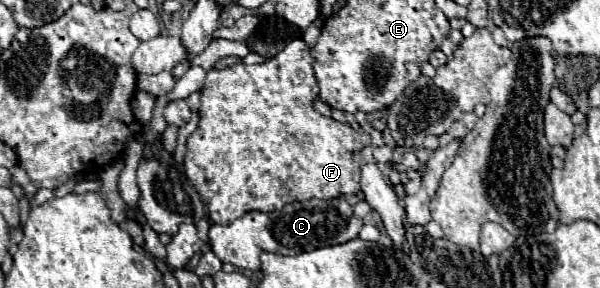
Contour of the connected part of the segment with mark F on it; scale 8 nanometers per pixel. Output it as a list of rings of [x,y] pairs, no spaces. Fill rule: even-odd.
[[[295,39],[291,41],[281,53],[277,53],[275,57],[267,59],[263,65],[245,65],[245,63],[237,63],[233,67],[227,69],[209,69],[205,83],[201,87],[201,107],[199,107],[199,125],[197,131],[193,131],[187,139],[187,153],[185,153],[185,175],[187,179],[193,183],[193,187],[197,189],[197,193],[201,195],[203,203],[207,205],[207,213],[211,217],[213,223],[217,225],[229,225],[231,221],[243,217],[249,211],[277,211],[281,207],[285,207],[287,203],[293,201],[307,201],[311,197],[319,197],[319,199],[333,199],[339,195],[355,195],[359,191],[359,169],[361,169],[361,149],[363,149],[363,137],[351,129],[345,123],[339,123],[331,117],[323,117],[313,109],[313,101],[319,97],[319,87],[317,87],[317,79],[313,73],[313,59],[309,55],[309,47],[303,39]]]

